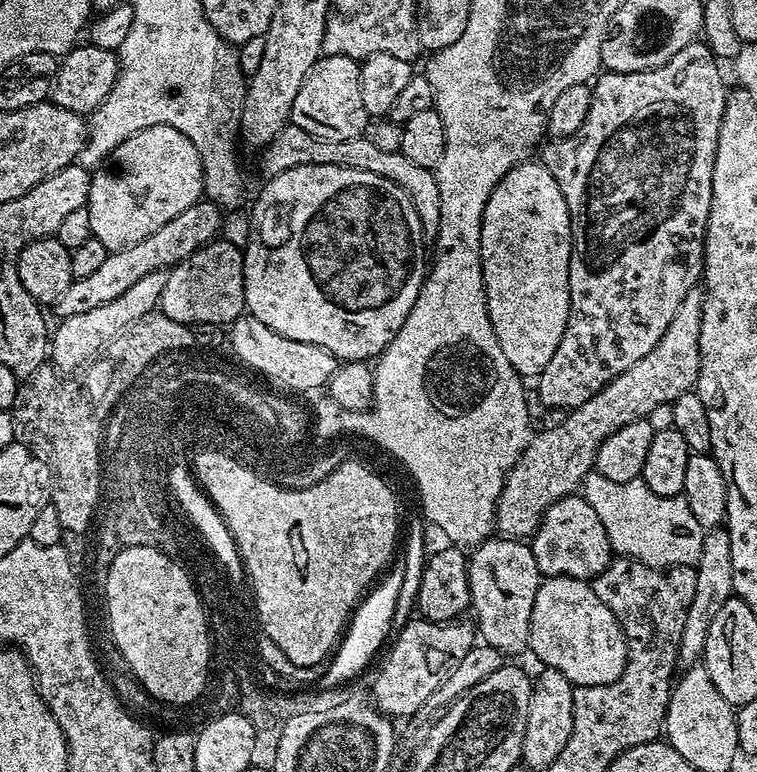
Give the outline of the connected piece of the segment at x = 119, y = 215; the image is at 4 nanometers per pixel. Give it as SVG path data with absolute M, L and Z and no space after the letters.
M150 126L126 138L107 163L92 172L86 205L90 230L109 252L117 252L150 238L154 230L166 226L182 210L190 210L203 196L204 171L194 142L178 134L174 126Z

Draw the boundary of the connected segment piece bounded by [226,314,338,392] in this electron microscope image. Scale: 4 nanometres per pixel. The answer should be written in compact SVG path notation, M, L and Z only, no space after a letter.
M242 314L232 321L226 332L226 344L248 368L261 372L272 384L280 388L293 388L296 392L308 392L311 388L323 389L328 380L336 373L338 361L320 346L310 346L308 342L294 342L270 326L258 322L251 314Z

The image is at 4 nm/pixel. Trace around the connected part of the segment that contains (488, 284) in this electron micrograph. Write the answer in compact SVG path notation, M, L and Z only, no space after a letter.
M521 162L507 172L490 194L480 223L480 257L488 313L498 346L502 346L502 354L506 354L510 366L514 366L521 377L536 378L546 362L554 358L554 350L558 350L558 342L562 342L562 334L566 330L570 310L568 263L572 253L572 227L570 214L566 210L566 198L562 198L562 190L558 190L556 179L547 167L528 163Z

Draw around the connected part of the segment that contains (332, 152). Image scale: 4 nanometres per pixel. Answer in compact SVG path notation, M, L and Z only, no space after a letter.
M291 122L284 125L279 136L263 149L264 168L268 174L294 170L294 166L299 164L317 164L318 166L342 166L343 168L353 168L354 170L366 170L370 174L378 174L394 186L398 186L410 198L410 206L420 217L432 214L434 206L440 206L440 195L438 194L438 182L436 173L426 166L417 166L406 158L406 154L394 150L382 150L379 146L374 146L374 142L367 135L349 140L327 140L318 138L314 134L306 134Z

